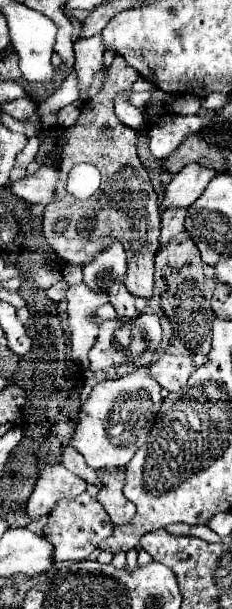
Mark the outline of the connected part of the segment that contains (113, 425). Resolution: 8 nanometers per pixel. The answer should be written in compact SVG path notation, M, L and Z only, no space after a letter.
M139 368L119 380L103 380L93 386L89 398L79 410L79 422L69 442L91 468L127 466L133 454L143 446L155 416L161 408L161 386L149 376L147 368Z

